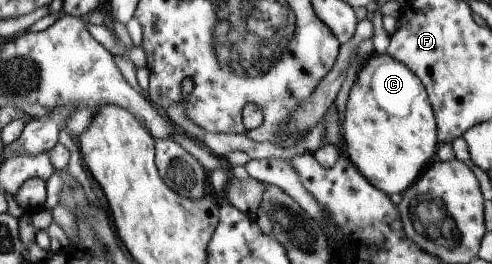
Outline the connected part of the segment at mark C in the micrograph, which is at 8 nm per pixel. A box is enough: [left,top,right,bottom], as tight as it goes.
[341,52,435,194]

